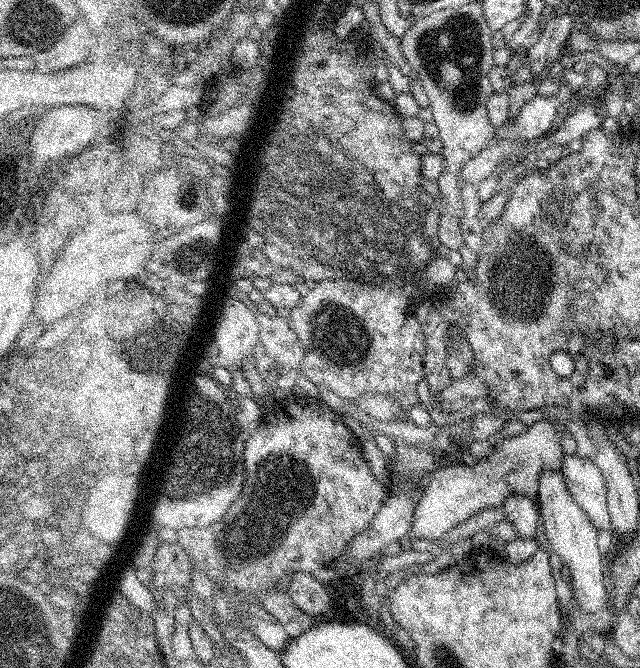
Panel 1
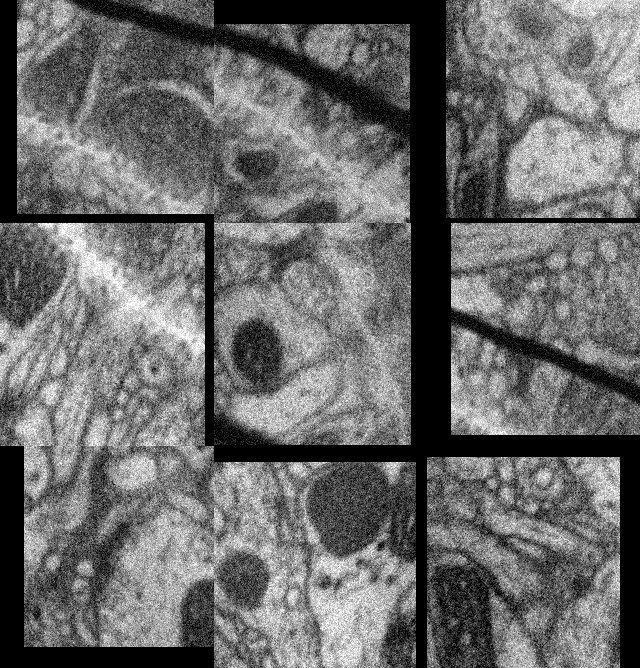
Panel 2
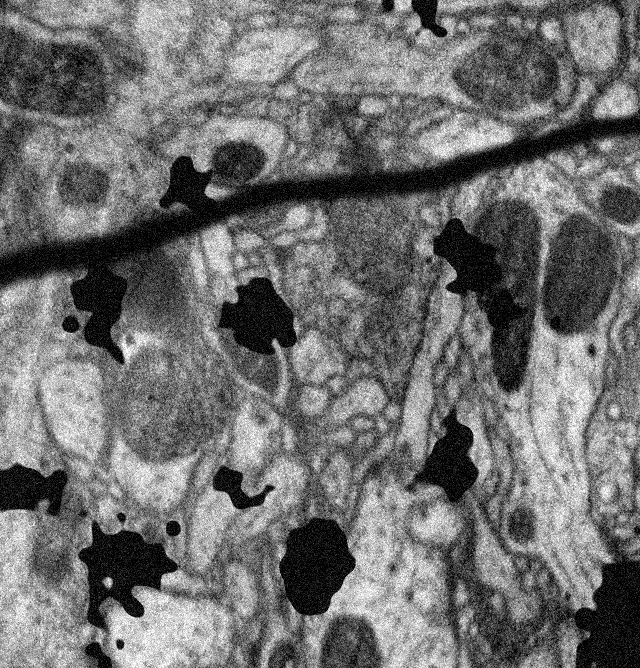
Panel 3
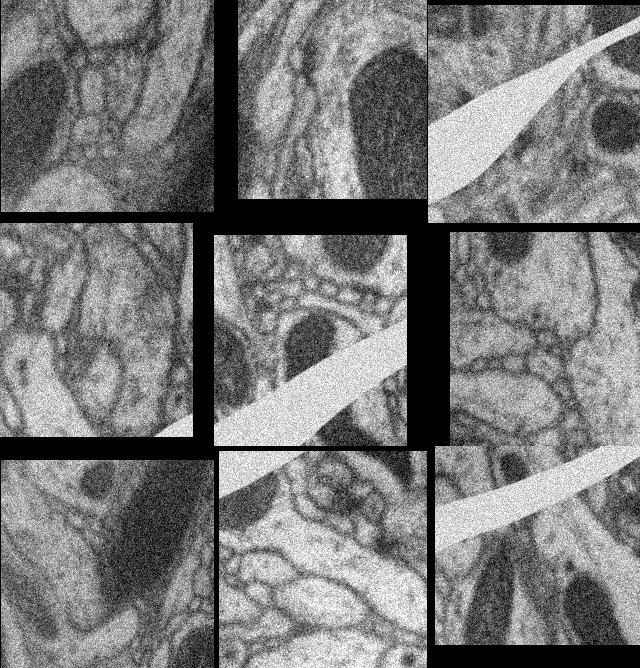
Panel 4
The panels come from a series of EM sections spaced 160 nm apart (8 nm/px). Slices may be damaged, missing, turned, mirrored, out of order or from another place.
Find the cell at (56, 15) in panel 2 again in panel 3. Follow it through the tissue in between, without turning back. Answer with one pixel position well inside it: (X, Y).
(217, 244)

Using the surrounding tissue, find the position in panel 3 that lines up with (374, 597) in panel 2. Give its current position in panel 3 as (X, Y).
(531, 388)

